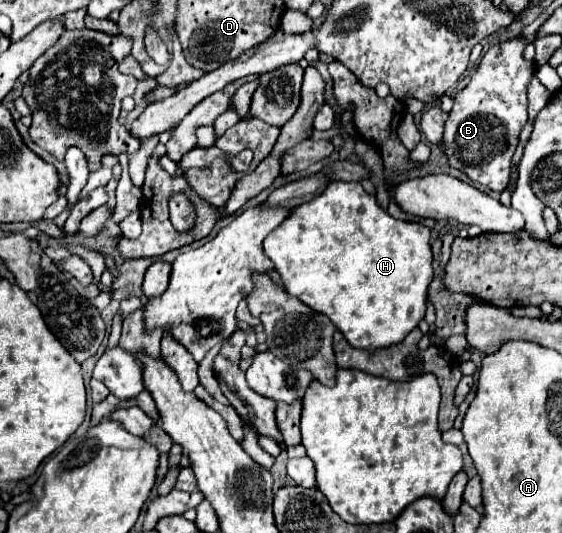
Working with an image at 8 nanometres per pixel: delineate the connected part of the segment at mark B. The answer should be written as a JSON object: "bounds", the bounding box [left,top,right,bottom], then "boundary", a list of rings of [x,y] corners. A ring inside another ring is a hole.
{"bounds":[443,35,535,193],"boundary":[[[517,35],[489,47],[469,85],[455,95],[455,105],[445,123],[443,139],[447,143],[445,155],[449,165],[463,171],[475,183],[499,193],[509,183],[511,157],[519,145],[519,133],[527,123],[527,85],[535,75],[535,63],[523,57],[527,43],[523,35]]]}

